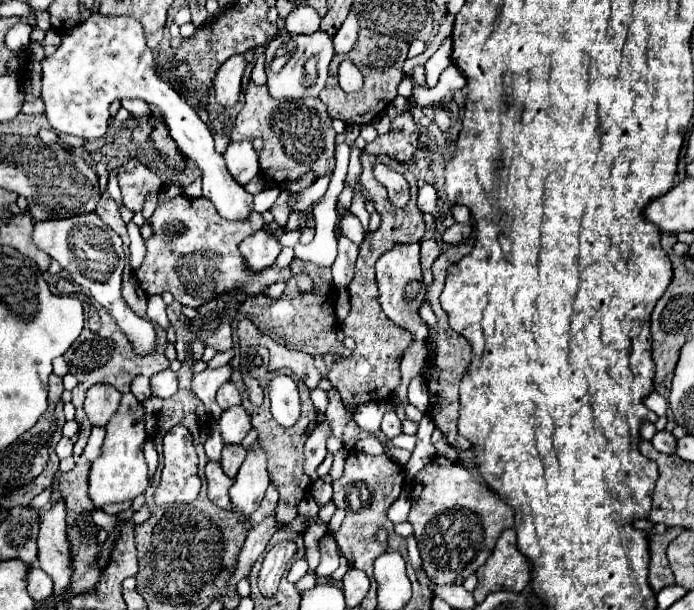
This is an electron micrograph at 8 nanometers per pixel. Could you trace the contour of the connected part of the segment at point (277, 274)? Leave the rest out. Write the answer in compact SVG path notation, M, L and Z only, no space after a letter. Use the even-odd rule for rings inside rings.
M180 194L168 200L168 204L156 208L150 218L154 234L146 240L146 256L142 266L136 270L140 288L148 296L170 292L180 304L198 308L222 292L240 290L244 294L258 294L266 292L266 288L274 282L288 280L293 276L290 268L278 270L272 266L258 272L258 278L246 270L238 244L244 236L256 232L256 224L258 230L262 230L264 220L260 214L250 214L246 220L226 220L218 216L218 210L206 198L186 198ZM208 258L212 266L208 266Z

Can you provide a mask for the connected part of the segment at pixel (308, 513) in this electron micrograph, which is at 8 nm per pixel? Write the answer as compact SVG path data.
M306 496L306 500L302 500L300 504L300 514L306 516L306 518L314 518L318 514L318 504L314 502L314 498Z

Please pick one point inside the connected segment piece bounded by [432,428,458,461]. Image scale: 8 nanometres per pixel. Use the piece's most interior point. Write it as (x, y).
(443, 449)

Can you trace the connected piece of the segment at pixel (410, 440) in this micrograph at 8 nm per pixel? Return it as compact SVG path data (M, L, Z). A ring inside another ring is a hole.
M400 434L399 436L391 440L391 444L395 447L403 448L412 452L413 448L416 445L416 436Z

